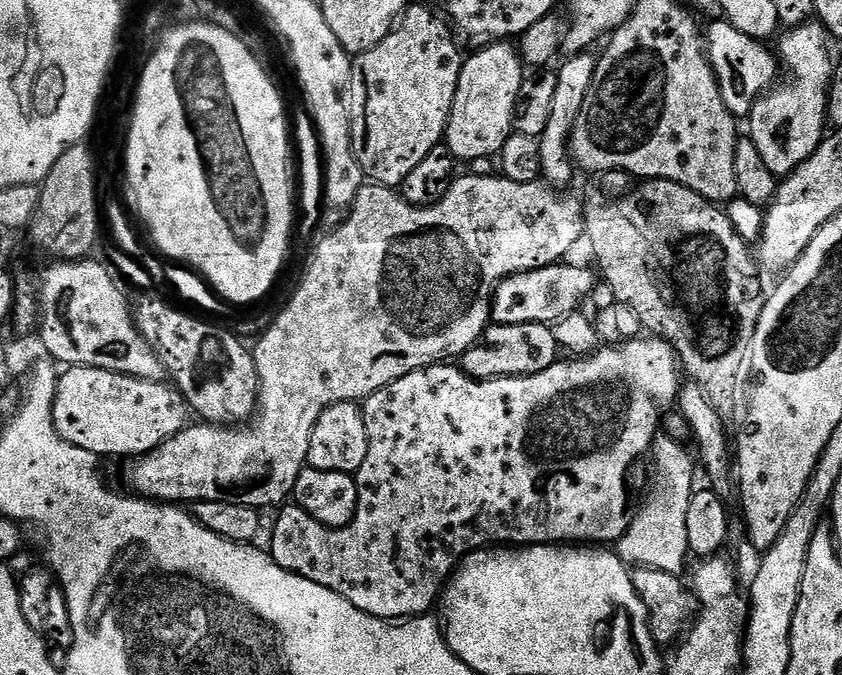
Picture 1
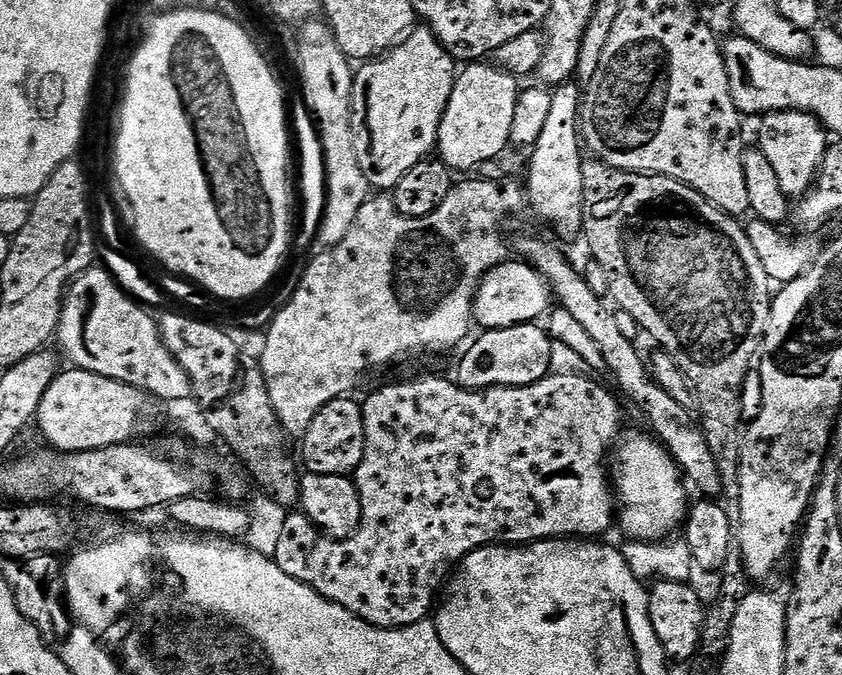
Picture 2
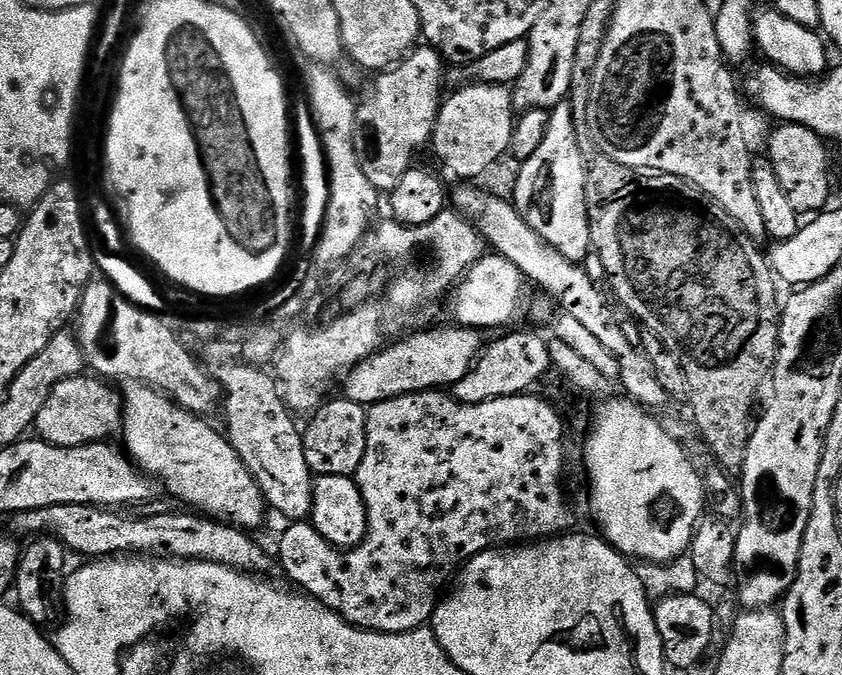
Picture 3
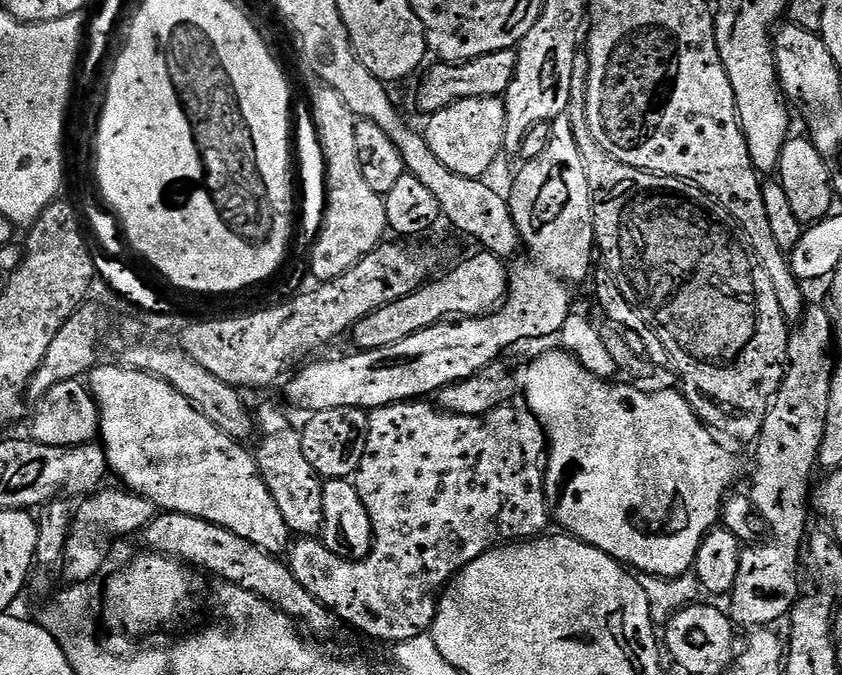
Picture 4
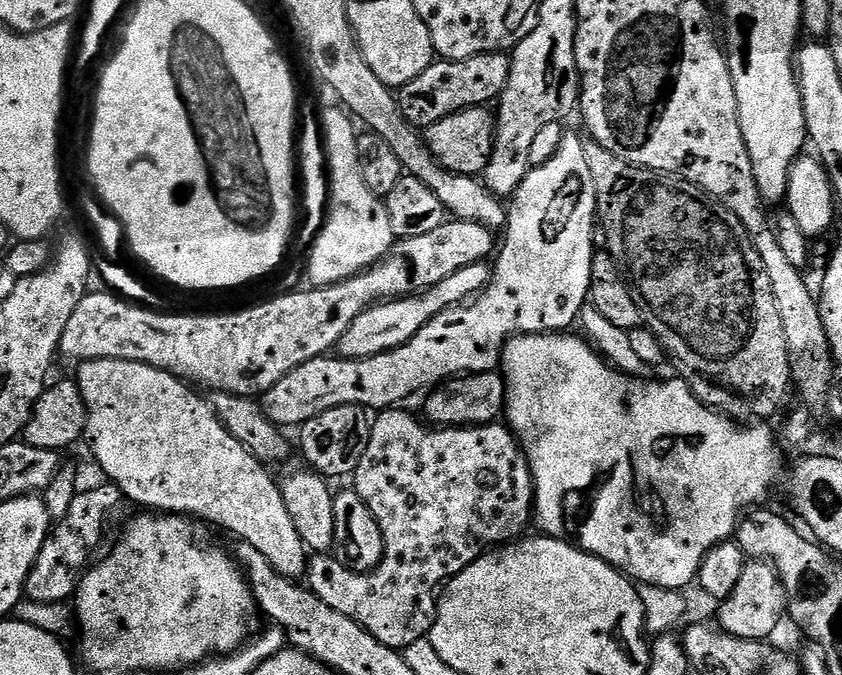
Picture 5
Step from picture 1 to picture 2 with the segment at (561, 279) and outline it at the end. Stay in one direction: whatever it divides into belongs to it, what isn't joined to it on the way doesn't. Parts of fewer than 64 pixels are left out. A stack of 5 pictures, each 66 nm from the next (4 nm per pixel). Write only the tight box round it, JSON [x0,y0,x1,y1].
[472,262,554,329]

